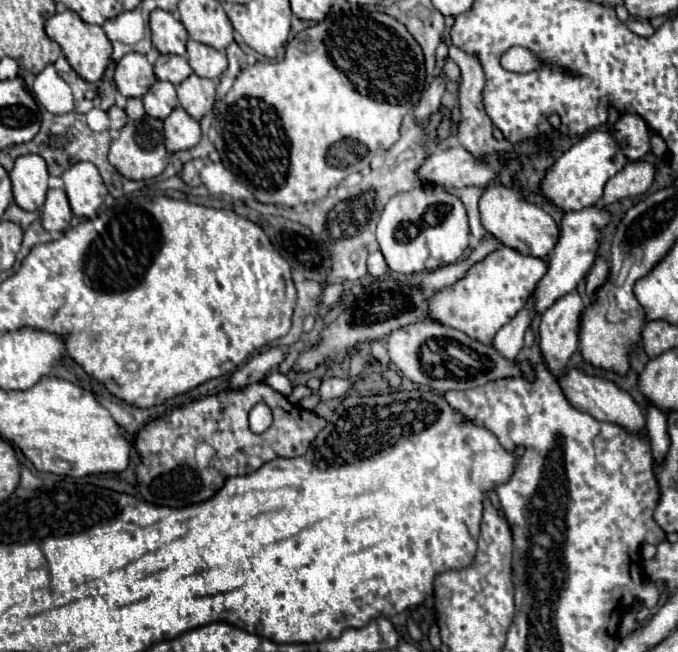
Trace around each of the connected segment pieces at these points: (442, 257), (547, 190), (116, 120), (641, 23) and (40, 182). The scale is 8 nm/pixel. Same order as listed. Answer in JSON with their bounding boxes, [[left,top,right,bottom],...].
[[377,185,469,275],[541,129,627,211],[107,107,127,129],[627,19,655,37],[9,155,47,211]]

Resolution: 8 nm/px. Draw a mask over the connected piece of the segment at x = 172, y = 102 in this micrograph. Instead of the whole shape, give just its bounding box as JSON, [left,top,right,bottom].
[143,81,177,119]

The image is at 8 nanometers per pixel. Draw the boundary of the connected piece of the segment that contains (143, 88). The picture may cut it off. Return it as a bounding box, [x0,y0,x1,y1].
[115,53,155,97]

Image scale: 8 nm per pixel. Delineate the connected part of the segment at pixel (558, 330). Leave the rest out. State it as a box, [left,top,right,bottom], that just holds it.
[539,291,585,375]

